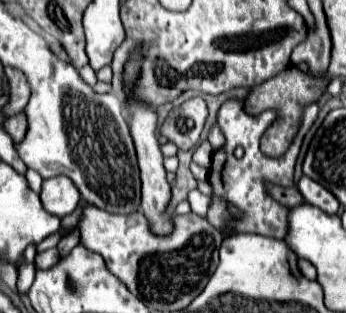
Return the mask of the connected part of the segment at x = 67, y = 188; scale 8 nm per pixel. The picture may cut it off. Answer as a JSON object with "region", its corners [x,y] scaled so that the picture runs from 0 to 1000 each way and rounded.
{"region":[[[168,559],[168,565],[133,572],[121,585],[116,636],[121,636],[121,655],[139,681],[185,693],[220,668],[225,642],[231,642],[231,610],[208,585],[208,572]]]}

